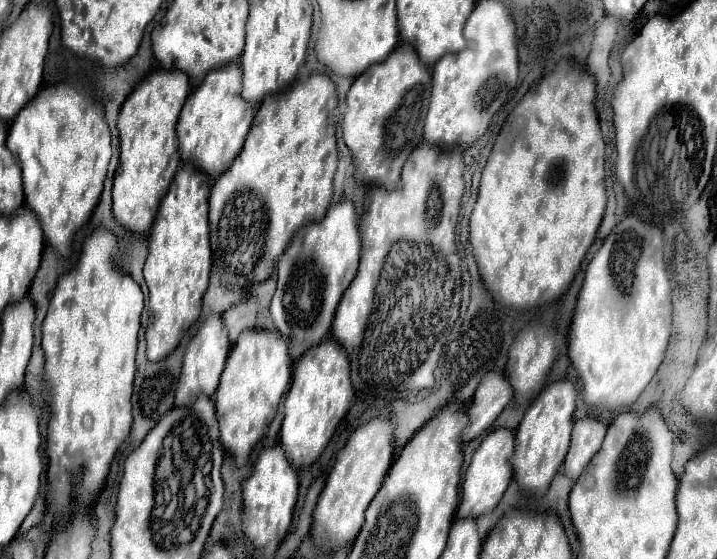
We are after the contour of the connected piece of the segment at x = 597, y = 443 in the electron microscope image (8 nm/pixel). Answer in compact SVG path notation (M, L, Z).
M577 419L567 457L593 457L603 443L605 431L607 425L601 419Z

